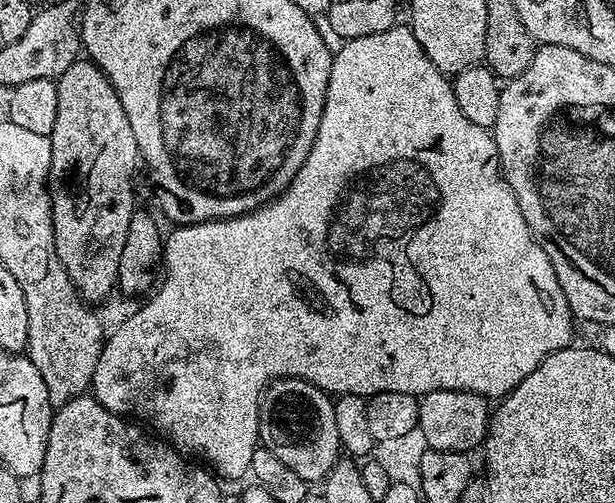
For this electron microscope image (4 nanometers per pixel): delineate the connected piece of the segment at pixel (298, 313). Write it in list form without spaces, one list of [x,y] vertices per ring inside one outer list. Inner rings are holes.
[[[402,24],[393,25],[385,32],[377,32],[373,36],[346,39],[344,48],[333,55],[331,59],[331,75],[329,76],[327,95],[325,96],[325,108],[321,112],[321,124],[317,128],[313,148],[309,152],[309,156],[305,156],[305,164],[301,164],[297,176],[293,176],[291,183],[278,198],[236,218],[218,218],[212,222],[195,222],[191,226],[176,225],[172,230],[175,231],[172,234],[168,233],[163,243],[163,256],[161,259],[163,278],[161,274],[161,281],[158,283],[157,289],[146,299],[148,302],[136,314],[129,315],[112,334],[110,331],[106,335],[96,371],[93,372],[90,382],[90,389],[93,391],[93,397],[106,410],[114,414],[130,416],[143,424],[152,422],[156,426],[156,428],[154,427],[156,431],[164,430],[164,432],[159,432],[166,435],[170,445],[174,446],[176,450],[184,455],[194,456],[196,459],[204,458],[204,460],[199,460],[206,463],[223,480],[226,480],[226,478],[239,478],[242,474],[246,475],[250,471],[253,452],[260,445],[259,399],[263,397],[263,391],[266,390],[267,385],[277,378],[303,378],[306,382],[313,383],[317,388],[326,390],[332,396],[341,394],[370,396],[377,392],[409,392],[416,396],[422,396],[438,390],[468,390],[474,394],[480,394],[482,398],[488,400],[502,400],[513,392],[513,388],[517,388],[517,384],[521,384],[521,380],[525,380],[525,376],[529,376],[529,372],[533,372],[533,368],[537,368],[537,364],[541,364],[545,360],[545,356],[572,345],[574,339],[571,337],[575,334],[576,319],[573,317],[569,304],[565,300],[565,292],[561,292],[561,284],[557,284],[557,272],[553,272],[553,264],[549,264],[549,256],[545,256],[541,244],[533,236],[533,232],[529,232],[529,224],[525,224],[525,216],[521,216],[521,208],[517,204],[509,184],[503,178],[503,172],[499,169],[497,144],[492,131],[486,126],[478,126],[470,122],[470,120],[465,120],[465,115],[461,113],[461,108],[457,108],[457,100],[453,96],[453,88],[448,75],[435,67],[433,60],[429,60],[429,56],[425,56],[421,44],[417,44],[417,36],[411,31],[410,25],[407,24],[403,24],[403,26]]]

